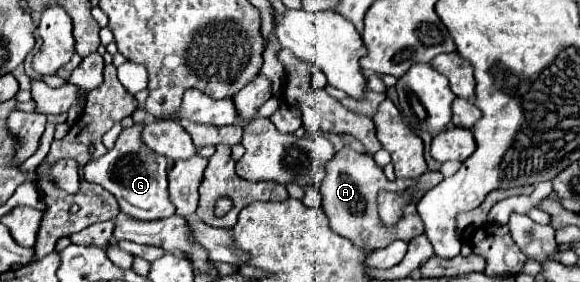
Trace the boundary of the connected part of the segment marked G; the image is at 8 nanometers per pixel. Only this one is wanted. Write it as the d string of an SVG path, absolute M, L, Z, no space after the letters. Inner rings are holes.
M134 123L132 127L122 129L120 137L116 139L114 147L100 159L92 163L92 167L84 169L84 179L102 185L106 191L110 191L120 205L120 211L138 217L144 221L154 219L166 219L176 213L176 207L168 199L168 181L166 181L166 167L168 159L162 155L156 155L142 143L142 129L146 123Z

